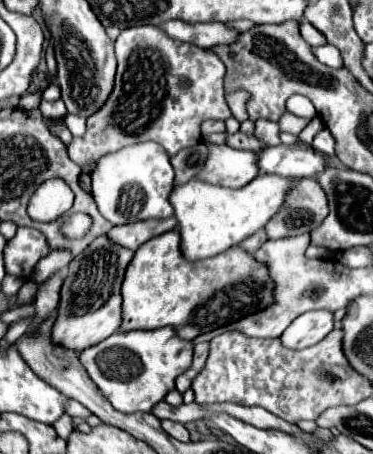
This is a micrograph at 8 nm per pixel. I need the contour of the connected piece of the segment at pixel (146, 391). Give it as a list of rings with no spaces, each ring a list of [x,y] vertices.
[[[158,328],[150,332],[116,332],[82,350],[80,362],[116,410],[126,414],[152,412],[152,408],[174,388],[176,376],[190,366],[192,348],[192,342],[178,338],[172,328]]]

